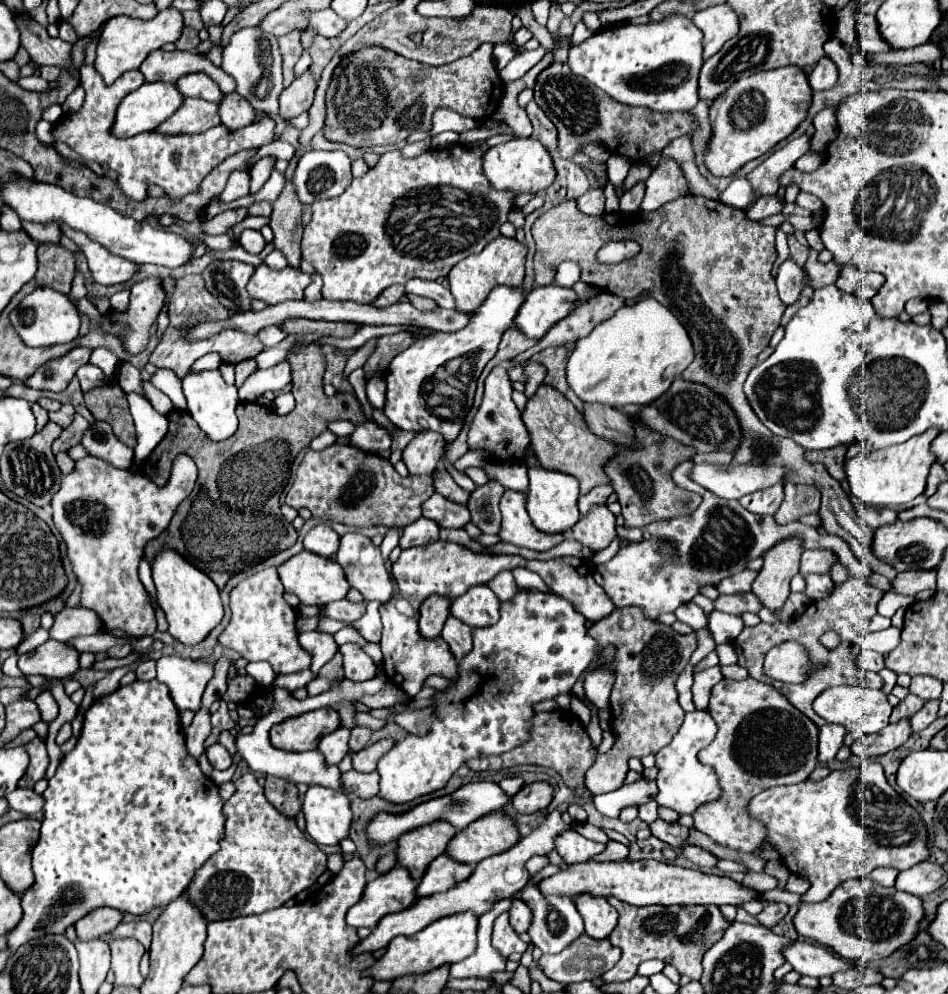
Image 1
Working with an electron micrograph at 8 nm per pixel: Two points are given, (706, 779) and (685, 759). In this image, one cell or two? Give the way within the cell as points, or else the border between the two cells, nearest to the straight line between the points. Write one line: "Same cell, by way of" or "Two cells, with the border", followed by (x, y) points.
Same cell, by way of (694, 771)

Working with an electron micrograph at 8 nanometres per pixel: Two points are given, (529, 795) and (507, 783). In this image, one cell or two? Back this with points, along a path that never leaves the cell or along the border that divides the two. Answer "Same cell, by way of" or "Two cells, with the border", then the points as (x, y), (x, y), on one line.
Two cells, with the border (511, 797), (515, 796), (521, 790), (521, 787), (525, 784)

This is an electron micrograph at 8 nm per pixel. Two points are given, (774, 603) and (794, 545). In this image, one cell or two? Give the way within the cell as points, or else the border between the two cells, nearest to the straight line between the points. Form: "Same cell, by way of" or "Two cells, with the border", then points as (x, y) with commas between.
Same cell, by way of (771, 579)

